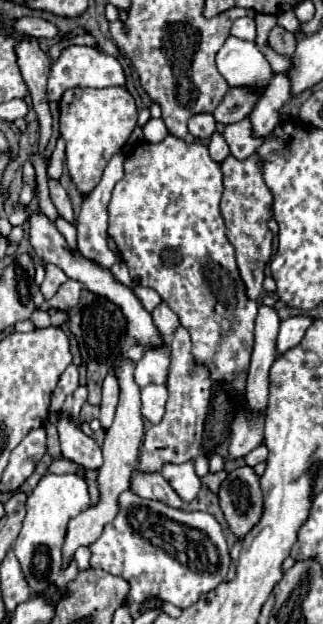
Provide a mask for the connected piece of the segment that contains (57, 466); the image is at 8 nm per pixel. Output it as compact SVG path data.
M53 459L47 467L49 473L83 473L83 469L77 463L71 463L67 459Z

